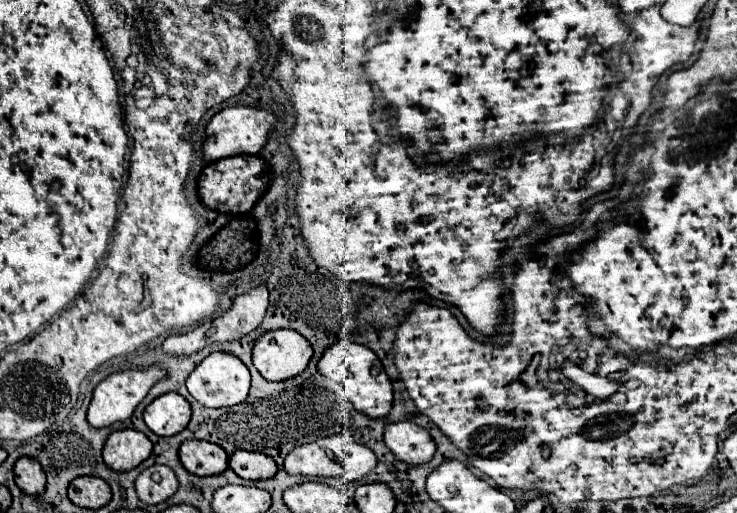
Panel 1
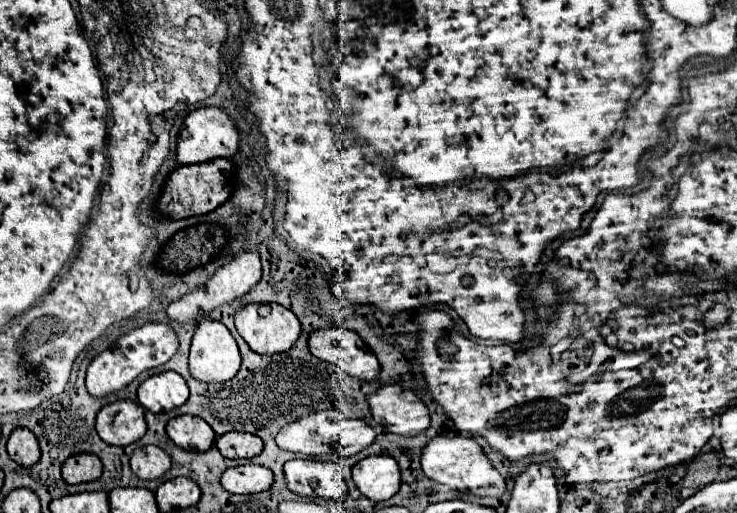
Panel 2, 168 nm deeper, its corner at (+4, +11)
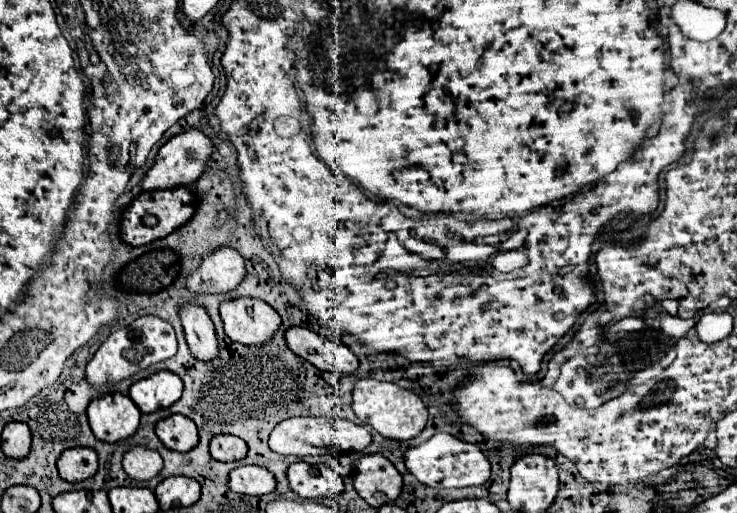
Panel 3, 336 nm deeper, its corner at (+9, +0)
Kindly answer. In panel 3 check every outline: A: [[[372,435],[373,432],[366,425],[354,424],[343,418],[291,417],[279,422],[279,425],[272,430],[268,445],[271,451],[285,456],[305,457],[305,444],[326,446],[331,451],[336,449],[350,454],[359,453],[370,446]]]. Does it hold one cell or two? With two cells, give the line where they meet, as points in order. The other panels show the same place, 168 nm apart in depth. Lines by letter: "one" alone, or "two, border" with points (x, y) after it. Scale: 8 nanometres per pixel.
A: one

